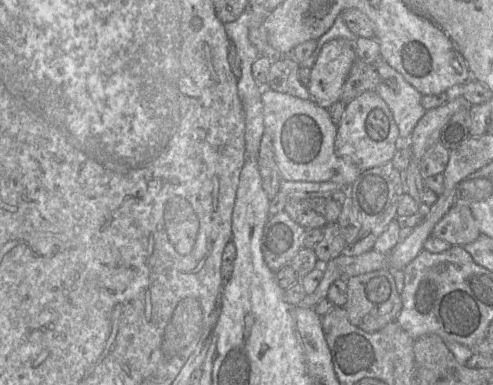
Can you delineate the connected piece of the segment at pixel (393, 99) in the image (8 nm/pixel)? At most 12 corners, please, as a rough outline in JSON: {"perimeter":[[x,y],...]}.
{"perimeter":[[382,58],[376,92],[409,140],[426,110],[422,94]]}

